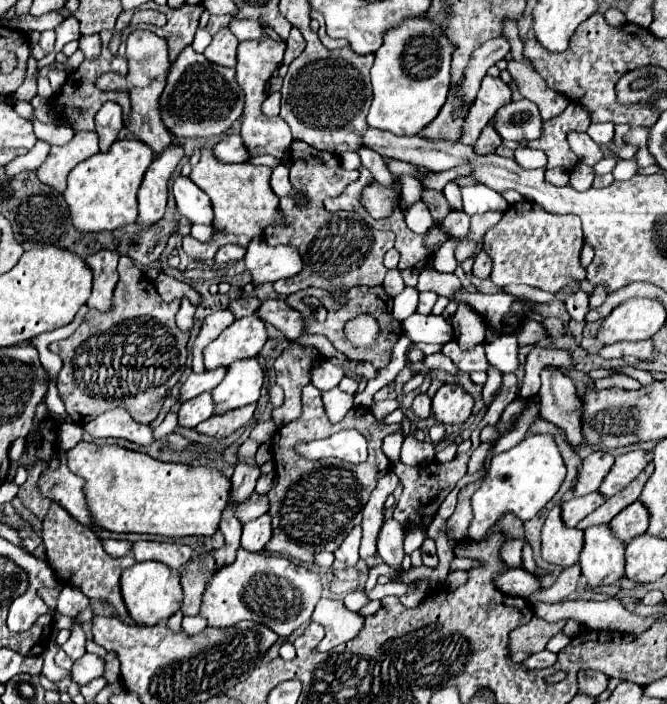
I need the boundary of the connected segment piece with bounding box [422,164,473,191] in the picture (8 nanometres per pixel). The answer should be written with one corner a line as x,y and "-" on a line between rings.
465,164
465,166
457,166
457,168
451,168
447,172
434,173
429,172
422,180
422,185
426,188
443,191
445,185
455,178
461,178
461,176
471,176
471,168

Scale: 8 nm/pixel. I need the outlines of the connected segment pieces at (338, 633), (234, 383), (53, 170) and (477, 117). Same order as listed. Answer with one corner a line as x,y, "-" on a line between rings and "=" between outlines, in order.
321,598
315,606
315,612
311,616
313,622
321,624
327,634
321,644
317,644
317,652
329,652
337,644
343,644
359,634
359,628
363,628
363,616
357,612
349,612
343,602
=
257,358
235,362
223,382
211,392
215,402
215,414
227,414
235,408
243,408
247,404
257,402
263,386
263,370
=
77,132
71,142
63,146
51,146
47,160
35,170
41,184
47,184
55,192
63,192
67,186
67,174
83,160
99,152
99,140
95,132
=
485,76
481,80
481,88
479,94
473,102
473,106
469,108
469,114
465,118
463,124
463,136
461,136
461,144
465,146
473,146
475,140
479,138
481,130
487,126
487,122
491,120
491,116
503,106
511,102
511,90
507,84
503,84
501,78
493,78
493,76

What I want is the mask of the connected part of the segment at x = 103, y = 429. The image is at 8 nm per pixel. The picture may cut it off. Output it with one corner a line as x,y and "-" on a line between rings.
123,408
107,410
105,414
87,422
83,428
93,438
123,438
133,444
153,442
153,428
131,420
129,412
125,412

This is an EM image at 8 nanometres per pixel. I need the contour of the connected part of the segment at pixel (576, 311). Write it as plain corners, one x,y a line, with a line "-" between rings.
577,290
575,294
569,294
565,298
565,306
567,306
567,312
571,314
573,320
583,322
585,314
589,312
589,296
583,290

